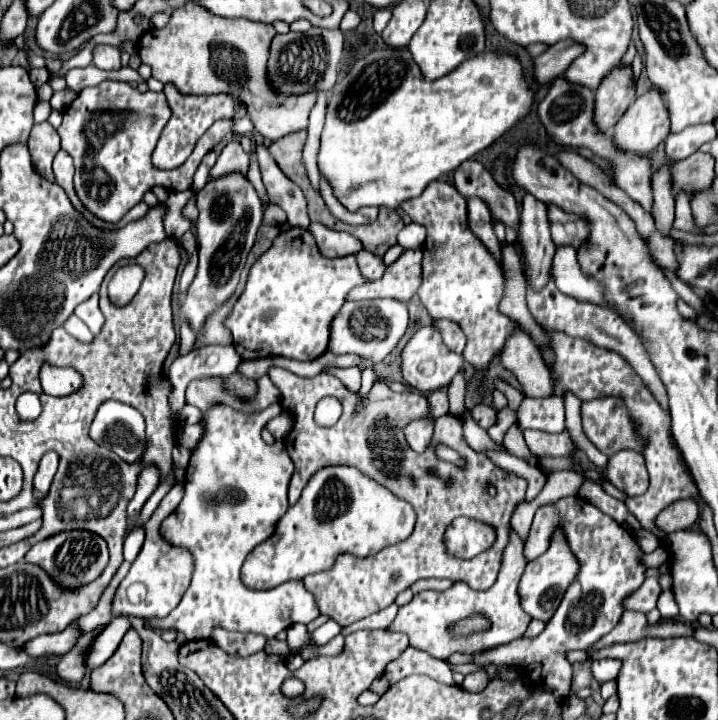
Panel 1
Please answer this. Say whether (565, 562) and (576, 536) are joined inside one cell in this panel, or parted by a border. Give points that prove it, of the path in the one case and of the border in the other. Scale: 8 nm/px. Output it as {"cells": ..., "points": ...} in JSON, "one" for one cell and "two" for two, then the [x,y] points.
{"cells":"two","points":[[539,557],[549,549],[553,535],[557,531],[563,532],[569,549],[575,554],[577,561],[580,563],[579,572],[567,590]]}

